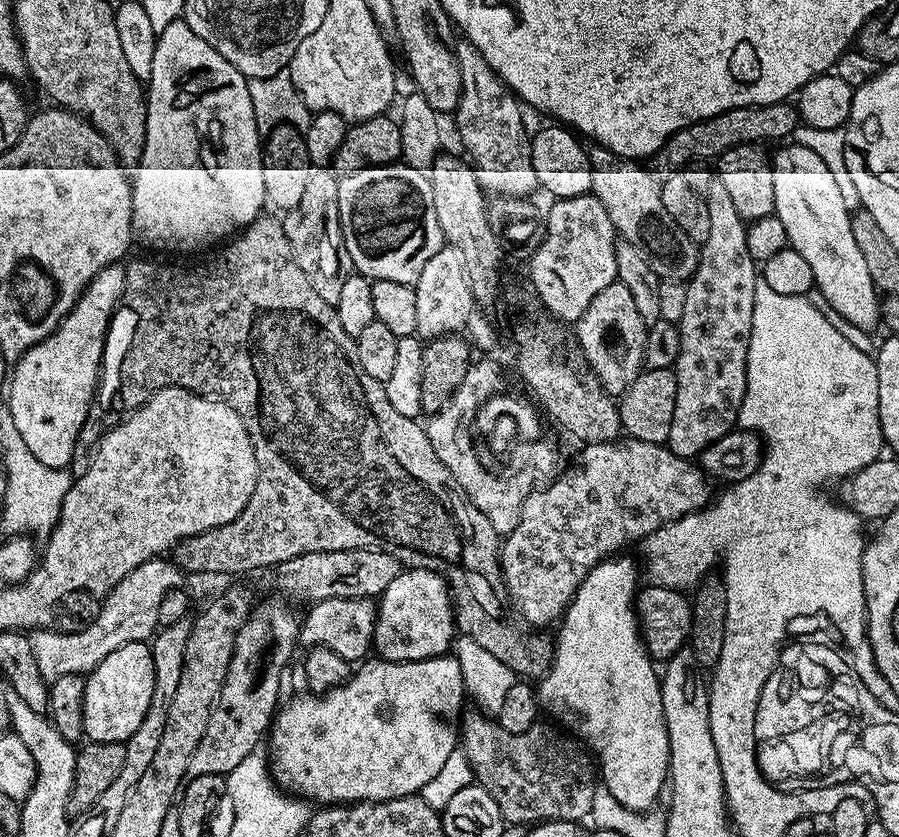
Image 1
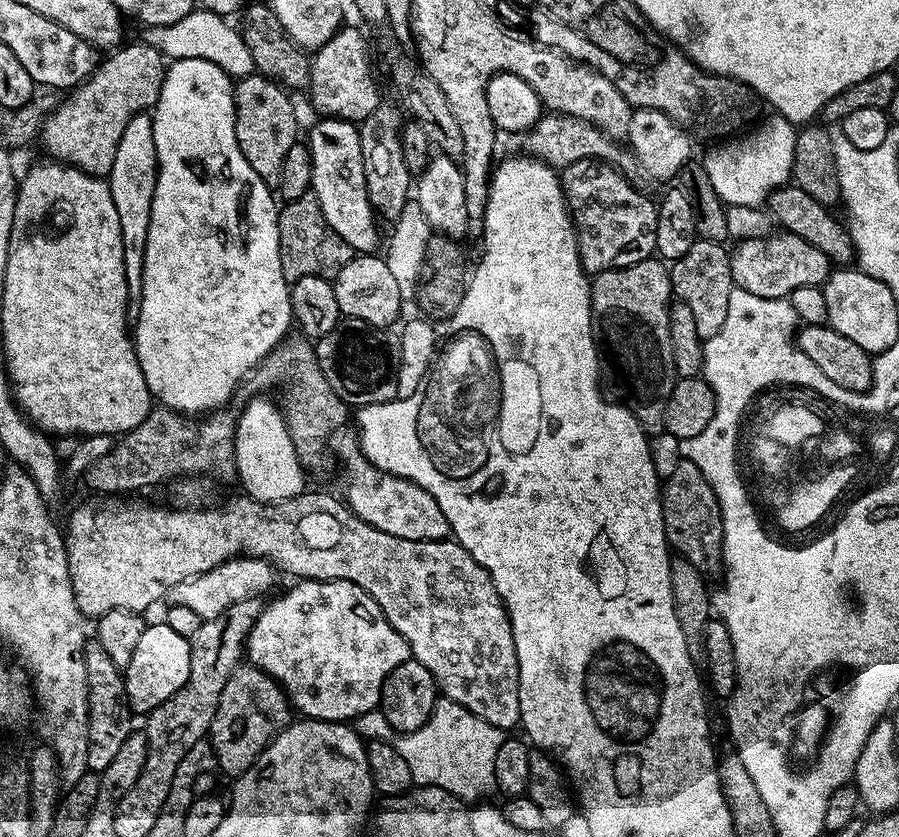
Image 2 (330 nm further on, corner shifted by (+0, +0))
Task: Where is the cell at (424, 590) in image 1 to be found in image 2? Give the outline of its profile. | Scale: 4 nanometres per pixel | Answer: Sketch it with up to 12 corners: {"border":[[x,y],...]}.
{"border":[[301,579],[247,663],[309,720],[377,711],[410,659],[378,602]]}

